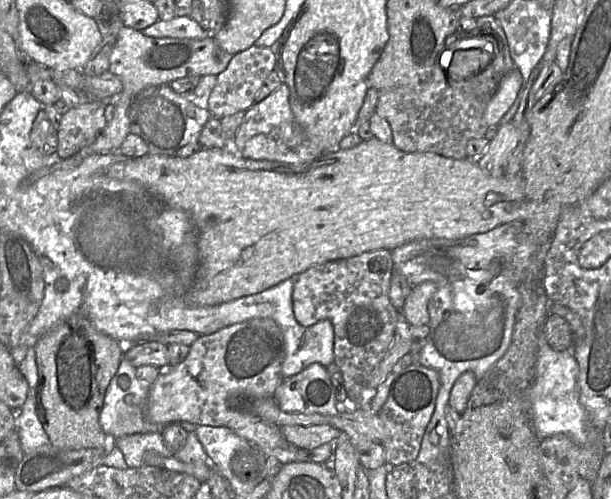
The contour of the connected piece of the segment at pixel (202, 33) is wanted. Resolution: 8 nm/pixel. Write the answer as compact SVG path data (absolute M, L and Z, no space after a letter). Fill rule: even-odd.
M190 16L175 17L170 21L159 19L141 32L153 38L203 40L208 37L207 32Z

